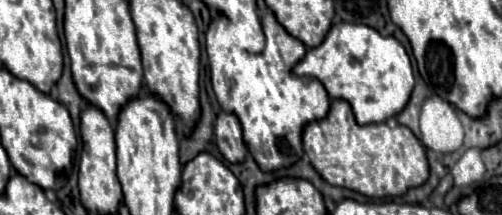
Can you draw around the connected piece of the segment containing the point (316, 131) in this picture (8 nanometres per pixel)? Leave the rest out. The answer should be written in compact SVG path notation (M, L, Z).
M333 100L325 120L307 124L303 148L313 168L333 186L349 188L367 198L403 196L409 188L423 186L429 178L425 146L407 126L389 128L381 124L357 124L351 106L345 100Z

